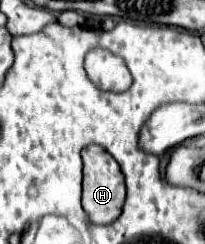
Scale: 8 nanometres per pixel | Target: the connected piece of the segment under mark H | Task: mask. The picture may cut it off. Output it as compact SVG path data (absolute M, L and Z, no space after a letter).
M89 145L81 151L83 157L83 182L81 203L93 223L111 223L121 215L121 207L125 201L125 179L117 161L97 145Z

